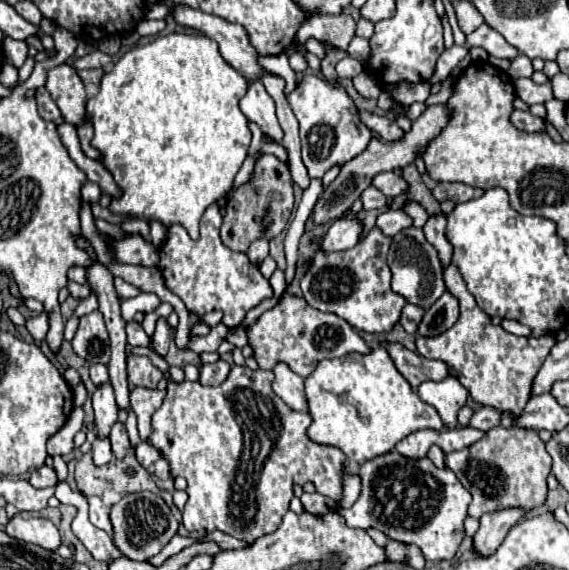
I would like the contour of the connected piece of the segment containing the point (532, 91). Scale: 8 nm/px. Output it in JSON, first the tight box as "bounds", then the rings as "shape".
{"bounds":[514,78,552,106],"shape":[[[516,78],[514,86],[516,86],[516,96],[522,98],[528,106],[538,104],[538,102],[544,104],[544,102],[552,100],[552,86],[550,86],[550,82],[536,86],[530,78]]]}

